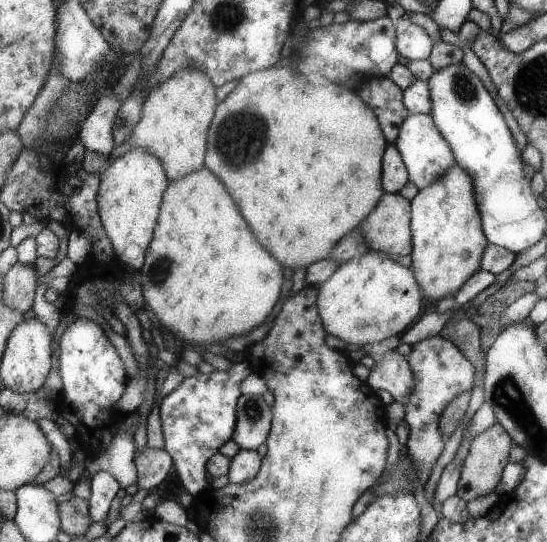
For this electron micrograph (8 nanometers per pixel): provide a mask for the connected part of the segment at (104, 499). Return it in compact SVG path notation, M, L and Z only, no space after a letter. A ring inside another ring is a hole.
M98 470L91 478L92 497L89 499L91 520L95 524L106 519L110 500L117 495L120 490L119 483L104 470Z

